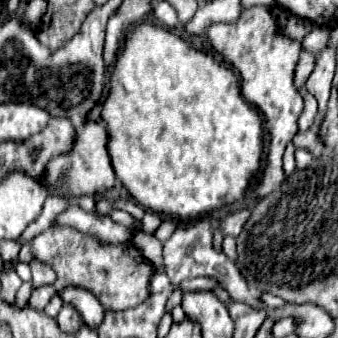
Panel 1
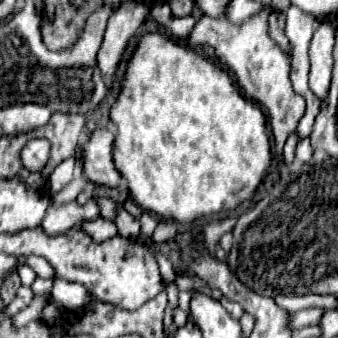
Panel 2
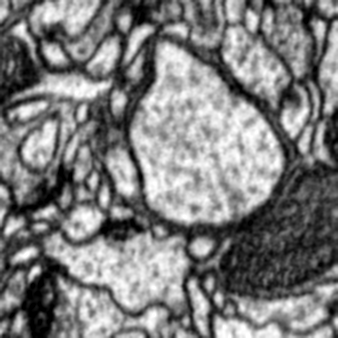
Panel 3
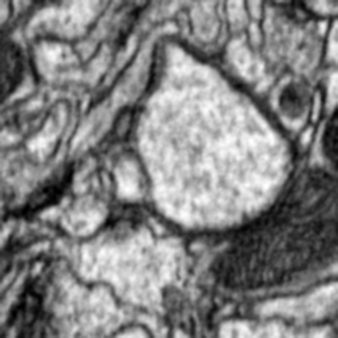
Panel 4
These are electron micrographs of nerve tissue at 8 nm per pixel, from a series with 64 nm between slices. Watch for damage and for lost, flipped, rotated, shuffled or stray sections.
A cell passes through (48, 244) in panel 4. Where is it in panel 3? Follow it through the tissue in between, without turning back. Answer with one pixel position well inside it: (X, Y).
(29, 253)

